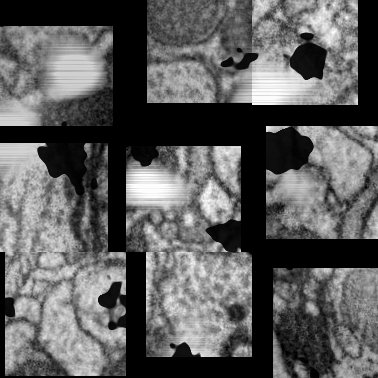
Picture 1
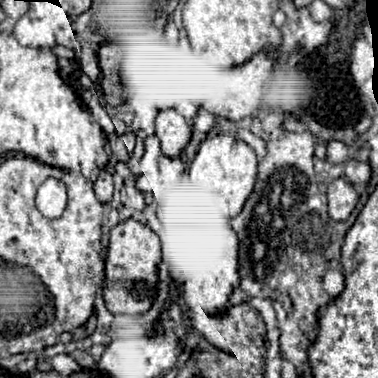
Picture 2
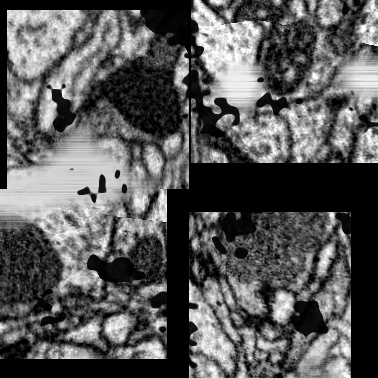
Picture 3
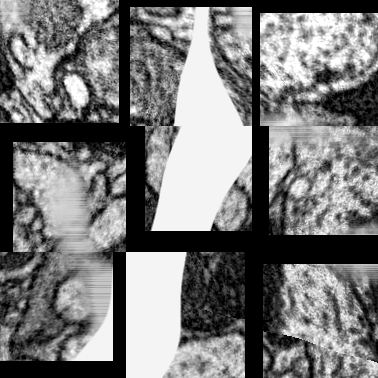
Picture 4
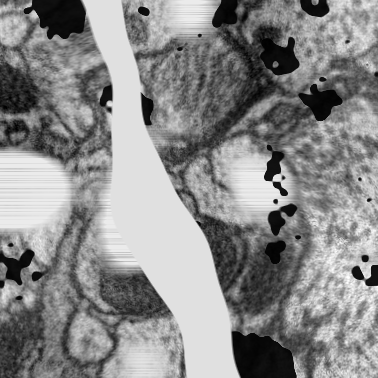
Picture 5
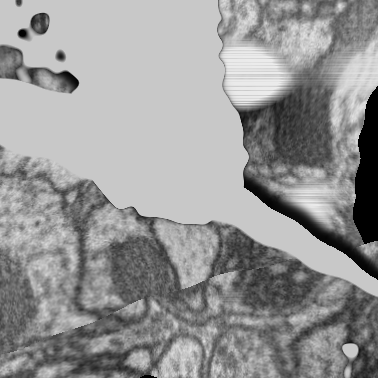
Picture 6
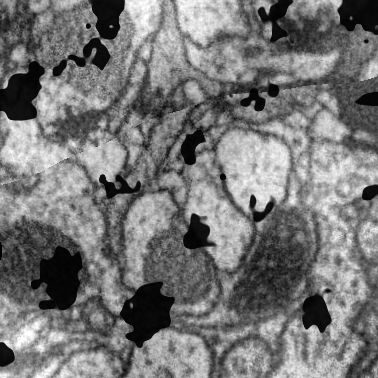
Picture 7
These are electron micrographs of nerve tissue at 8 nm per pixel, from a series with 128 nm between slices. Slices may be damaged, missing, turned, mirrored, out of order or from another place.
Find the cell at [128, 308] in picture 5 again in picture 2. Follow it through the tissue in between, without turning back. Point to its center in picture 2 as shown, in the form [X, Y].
[134, 252]

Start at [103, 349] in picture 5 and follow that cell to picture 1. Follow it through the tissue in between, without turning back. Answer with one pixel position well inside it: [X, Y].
[216, 205]

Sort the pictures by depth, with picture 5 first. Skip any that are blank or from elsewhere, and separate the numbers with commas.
5, 4, 1, 7, 6, 3, 2

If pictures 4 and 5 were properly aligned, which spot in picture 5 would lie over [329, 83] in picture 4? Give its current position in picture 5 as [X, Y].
[346, 63]

